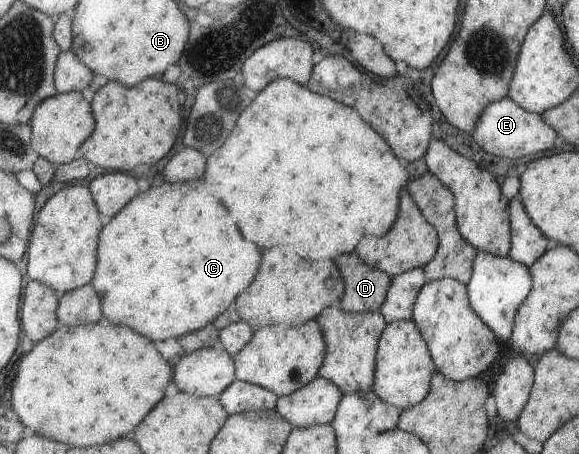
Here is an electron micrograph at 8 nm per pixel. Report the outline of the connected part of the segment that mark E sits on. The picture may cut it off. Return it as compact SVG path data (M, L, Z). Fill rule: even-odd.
M507 96L491 102L481 110L480 116L472 129L474 142L488 154L503 159L516 159L544 152L556 146L560 141L556 131L548 126L539 114L528 112L512 102Z

